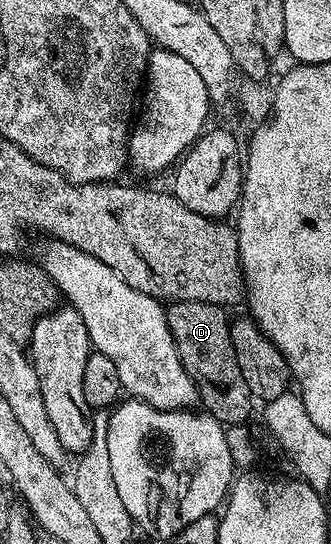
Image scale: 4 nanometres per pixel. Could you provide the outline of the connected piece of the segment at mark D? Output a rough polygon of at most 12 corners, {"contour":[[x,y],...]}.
{"contour":[[166,307],[177,356],[199,402],[224,427],[243,426],[253,399],[228,311]]}

